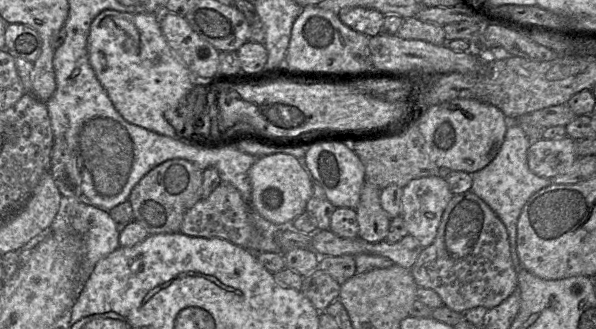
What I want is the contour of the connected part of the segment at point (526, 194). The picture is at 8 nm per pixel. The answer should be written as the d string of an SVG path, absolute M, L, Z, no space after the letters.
M510 121L498 154L483 169L471 174L471 191L489 205L507 229L511 259L517 272L522 268L516 244L518 218L528 199L539 190L551 185L551 179L539 177L530 170L527 161L529 147L530 140L524 130L517 122Z

